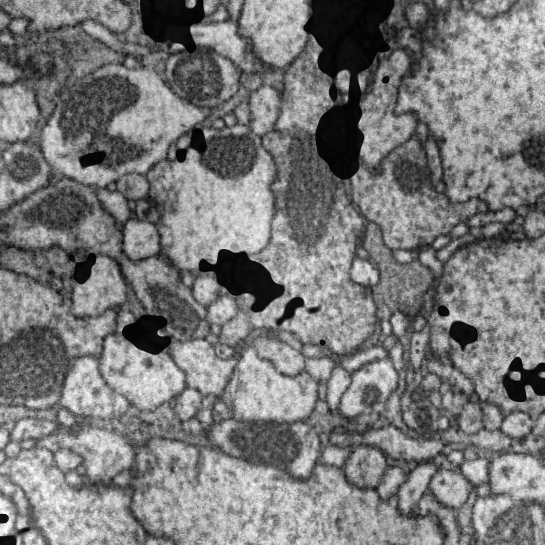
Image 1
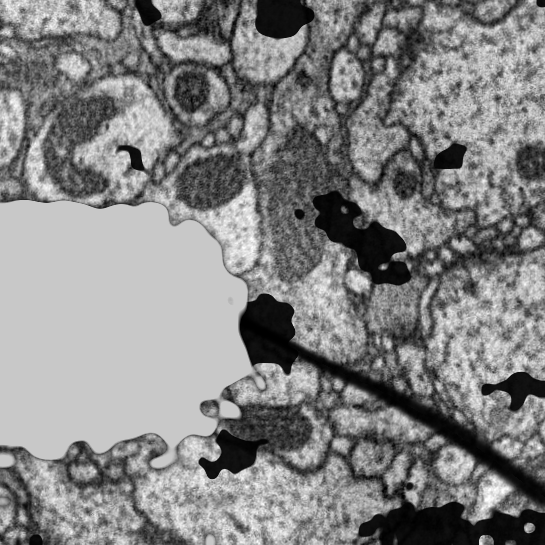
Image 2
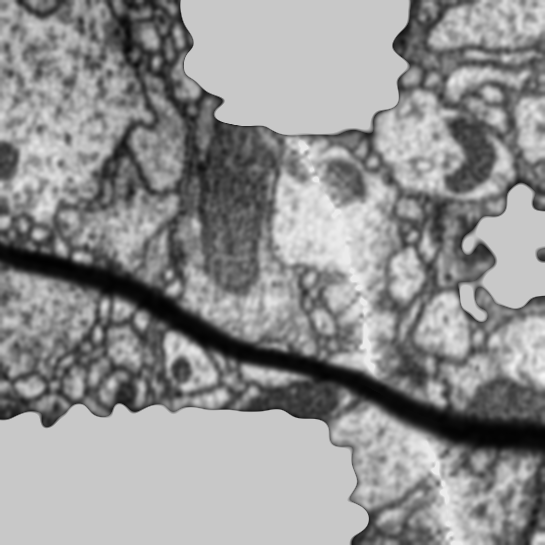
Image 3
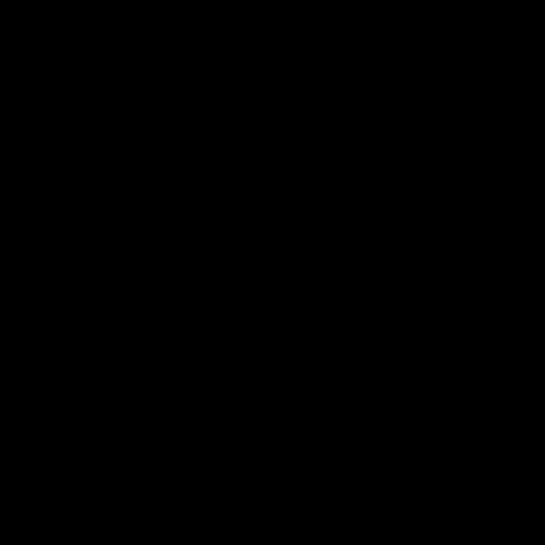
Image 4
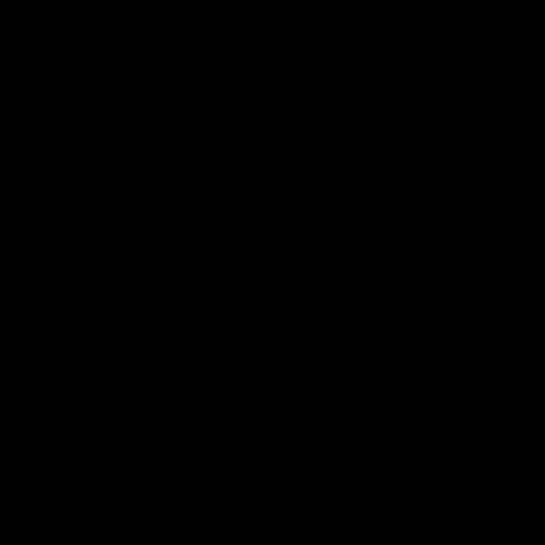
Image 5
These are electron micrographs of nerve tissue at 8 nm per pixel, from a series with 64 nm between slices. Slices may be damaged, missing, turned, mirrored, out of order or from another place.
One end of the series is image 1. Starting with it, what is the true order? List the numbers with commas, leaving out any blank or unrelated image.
1, 2, 3

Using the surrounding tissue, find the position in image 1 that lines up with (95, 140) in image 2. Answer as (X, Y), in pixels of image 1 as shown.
(104, 121)

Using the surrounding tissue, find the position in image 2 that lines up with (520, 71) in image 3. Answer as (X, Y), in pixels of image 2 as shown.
(21, 56)

